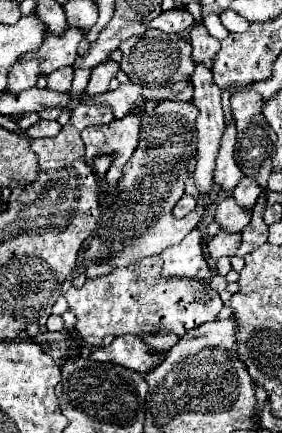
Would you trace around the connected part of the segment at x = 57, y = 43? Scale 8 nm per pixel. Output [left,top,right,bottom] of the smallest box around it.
[20,27,84,75]

